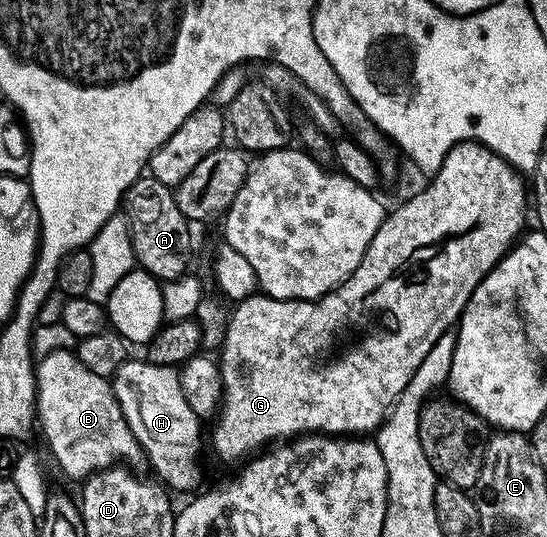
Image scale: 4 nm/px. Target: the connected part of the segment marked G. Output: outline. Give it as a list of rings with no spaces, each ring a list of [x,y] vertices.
[[[458,143],[449,149],[445,161],[441,161],[441,169],[430,176],[427,188],[412,200],[398,204],[395,212],[388,214],[377,229],[373,241],[369,241],[369,249],[365,249],[365,257],[361,257],[361,265],[353,269],[353,273],[344,283],[328,295],[319,299],[273,299],[269,295],[256,293],[247,299],[240,299],[234,304],[235,312],[230,312],[223,333],[223,345],[217,352],[219,376],[223,382],[223,398],[214,420],[215,428],[210,428],[209,443],[215,446],[215,451],[231,463],[234,459],[243,461],[252,453],[274,444],[276,441],[287,441],[308,433],[322,433],[332,437],[363,437],[374,432],[382,425],[396,399],[403,394],[409,381],[415,375],[415,370],[425,361],[425,353],[433,349],[437,337],[441,333],[452,330],[459,322],[469,297],[477,289],[477,285],[492,269],[503,260],[503,256],[515,246],[517,240],[524,234],[523,210],[529,207],[529,191],[523,188],[524,176],[516,171],[511,164],[504,161],[495,151],[483,147],[480,143]]]

